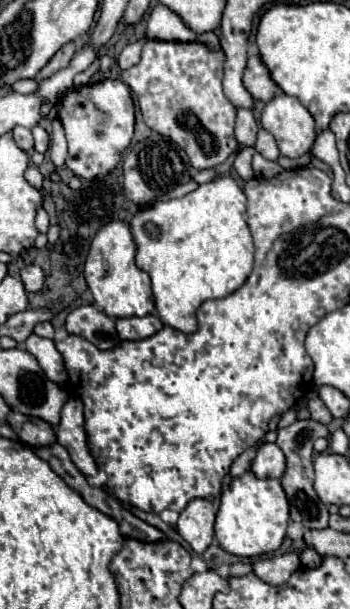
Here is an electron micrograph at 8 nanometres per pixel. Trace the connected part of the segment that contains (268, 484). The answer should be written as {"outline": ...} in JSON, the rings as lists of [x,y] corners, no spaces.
{"outline":[[[252,472],[234,478],[228,488],[224,488],[220,498],[220,508],[216,514],[216,540],[218,544],[236,556],[262,556],[280,548],[286,528],[290,522],[290,510],[286,494],[282,492],[280,480],[266,478],[260,480]]]}

